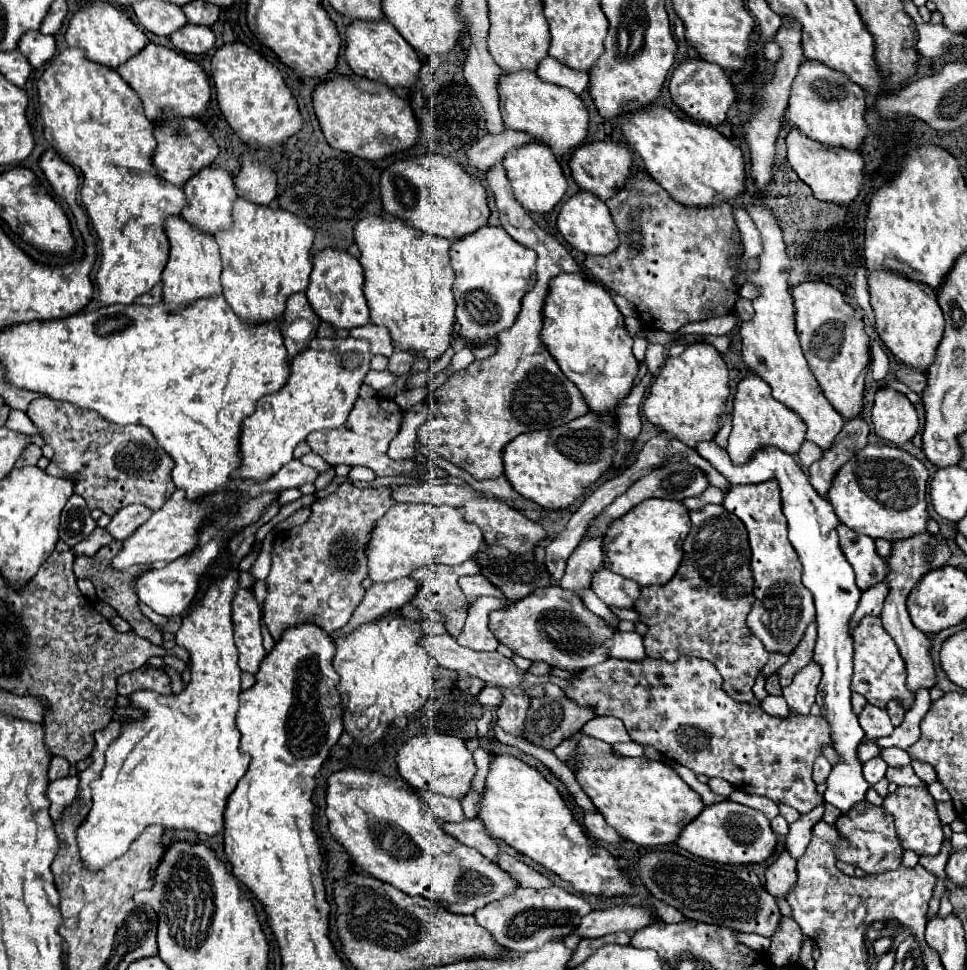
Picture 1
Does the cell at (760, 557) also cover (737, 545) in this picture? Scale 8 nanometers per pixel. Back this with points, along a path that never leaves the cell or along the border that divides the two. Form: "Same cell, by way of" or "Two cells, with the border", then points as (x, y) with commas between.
Two cells, with the border (722, 505), (741, 519), (748, 534), (751, 551), (750, 569), (754, 580), (753, 596), (755, 597), (755, 603), (750, 611)

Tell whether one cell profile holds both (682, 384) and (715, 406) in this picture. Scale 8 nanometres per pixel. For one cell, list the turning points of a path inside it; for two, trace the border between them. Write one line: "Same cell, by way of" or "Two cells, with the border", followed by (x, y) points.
Same cell, by way of (701, 410)

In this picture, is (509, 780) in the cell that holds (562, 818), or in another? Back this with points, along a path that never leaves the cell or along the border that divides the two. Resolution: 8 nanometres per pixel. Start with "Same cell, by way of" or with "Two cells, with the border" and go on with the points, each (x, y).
Same cell, by way of (512, 794)

